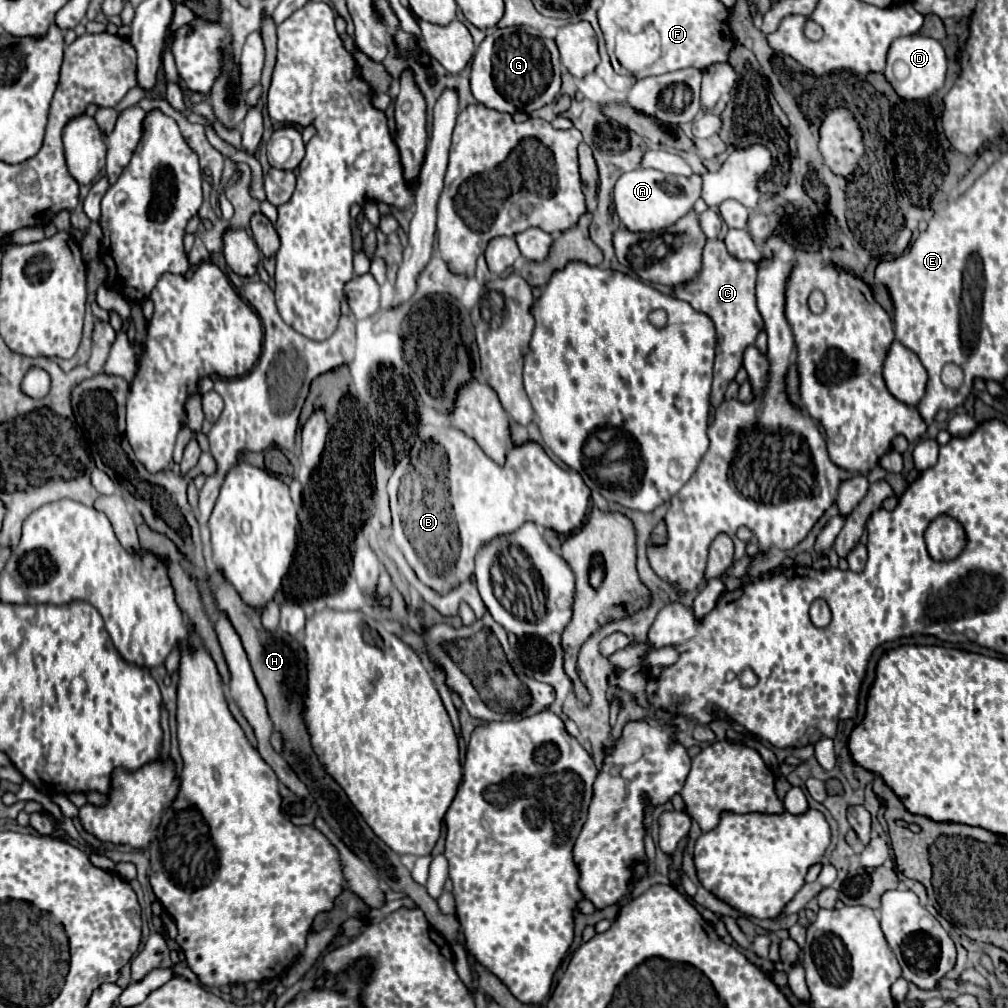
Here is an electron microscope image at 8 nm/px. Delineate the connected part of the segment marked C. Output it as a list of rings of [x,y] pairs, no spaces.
[[[708,240],[704,246],[702,270],[698,276],[684,286],[676,286],[676,298],[686,300],[692,308],[708,314],[716,326],[716,362],[714,362],[714,382],[712,382],[712,406],[716,408],[724,400],[724,392],[730,380],[734,380],[738,368],[742,366],[742,354],[746,346],[754,344],[758,332],[764,330],[764,320],[756,306],[754,294],[756,264],[740,262],[728,254],[724,242]]]

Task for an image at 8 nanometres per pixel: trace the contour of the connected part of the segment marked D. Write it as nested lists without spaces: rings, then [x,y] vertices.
[[[914,34],[914,36],[902,36],[892,42],[888,56],[886,56],[886,68],[884,76],[896,90],[896,94],[904,100],[920,100],[920,98],[930,98],[944,86],[946,78],[946,54],[944,48],[938,40]]]

